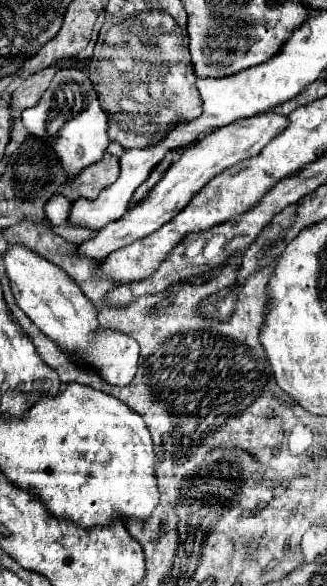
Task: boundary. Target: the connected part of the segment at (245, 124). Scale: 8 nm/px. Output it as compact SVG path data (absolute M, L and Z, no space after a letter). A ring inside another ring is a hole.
M261 113L261 115L249 117L249 119L239 119L239 121L231 123L231 125L227 125L227 127L221 127L221 129L215 129L215 131L207 133L207 137L203 137L201 141L197 141L195 145L183 149L177 155L177 159L173 161L169 171L163 175L163 179L155 185L155 189L139 205L131 207L119 221L113 221L107 227L99 229L93 239L81 243L79 253L89 257L89 259L103 261L113 251L117 251L121 247L127 247L127 245L151 235L153 231L157 231L159 227L169 223L179 211L183 211L183 207L193 199L193 195L203 185L207 185L215 175L219 175L221 171L229 169L231 165L235 165L239 161L255 157L287 125L289 125L287 115Z

